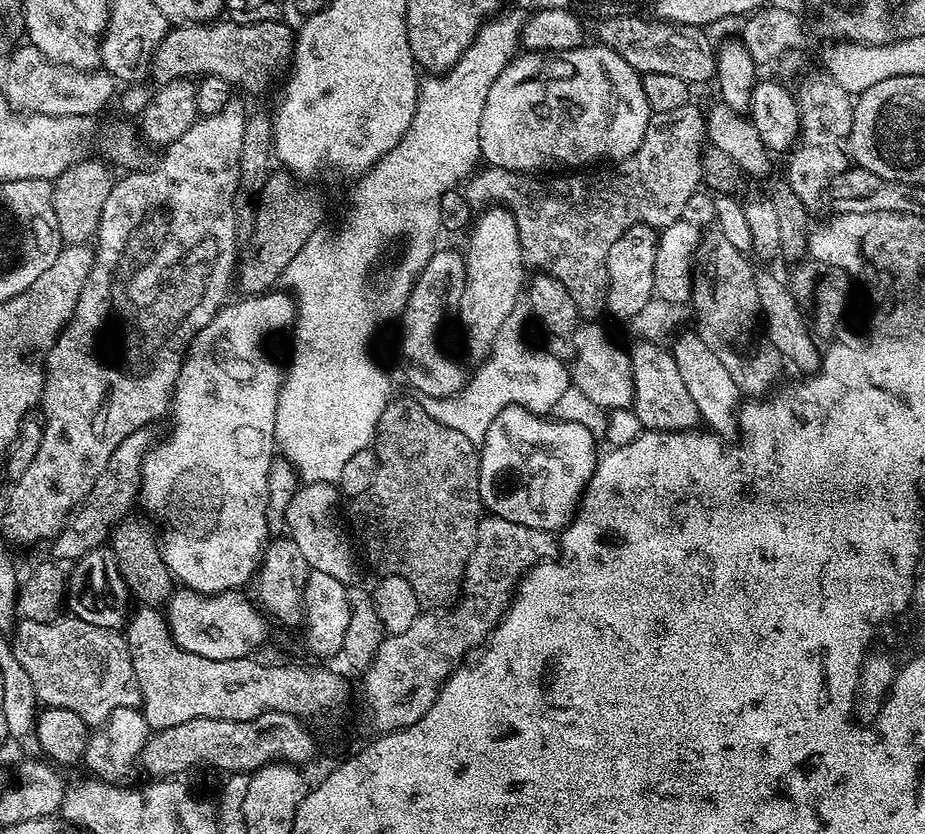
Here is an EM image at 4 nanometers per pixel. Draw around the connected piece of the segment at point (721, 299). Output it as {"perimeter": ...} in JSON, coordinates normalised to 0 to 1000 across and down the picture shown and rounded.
{"perimeter":[[[766,272],[758,282],[750,308],[750,331],[756,337],[750,345],[750,397],[781,433],[781,439],[789,444],[789,453],[794,453],[801,472],[809,477],[822,477],[840,464],[838,460],[843,451],[845,428],[830,408],[816,408],[812,403],[817,386],[819,391],[823,382],[823,373],[816,338],[818,323],[808,311],[810,308],[796,300],[776,272]]]}

